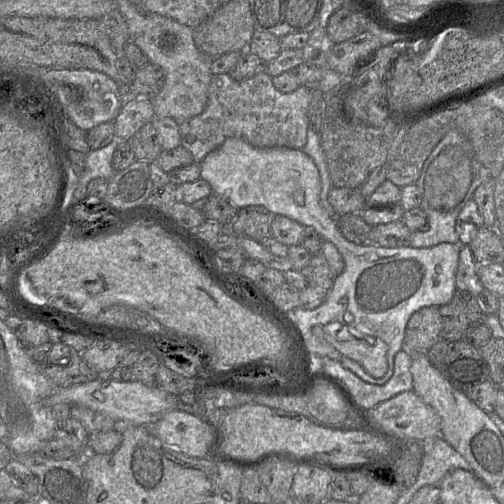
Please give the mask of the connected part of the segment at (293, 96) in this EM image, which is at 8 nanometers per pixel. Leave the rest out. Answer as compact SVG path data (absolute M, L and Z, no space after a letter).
M260 71L256 75L243 80L236 80L229 73L212 76L205 110L201 114L179 123L181 146L192 153L195 162L200 163L208 153L219 148L226 139L231 137L241 137L255 147L303 149L307 142L308 109L312 90L300 85L293 92L283 93L274 86L272 78L266 71Z

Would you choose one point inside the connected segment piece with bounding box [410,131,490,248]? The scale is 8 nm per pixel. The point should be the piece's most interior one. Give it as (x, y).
(450, 175)

